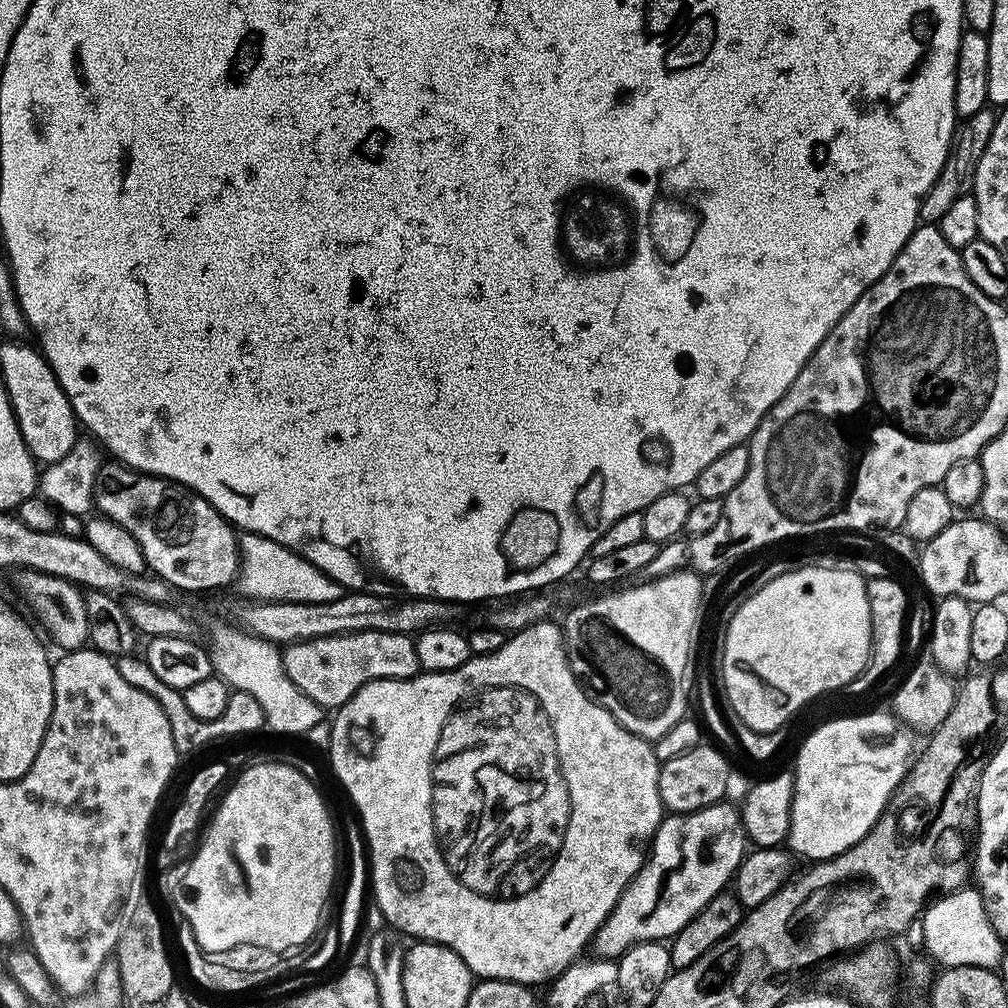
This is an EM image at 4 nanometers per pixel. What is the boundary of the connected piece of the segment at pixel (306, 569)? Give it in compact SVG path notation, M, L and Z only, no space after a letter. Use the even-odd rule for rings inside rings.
M252 533L241 537L241 565L236 586L245 599L262 600L265 604L329 604L338 602L338 598L346 594L341 584L306 558L278 542Z

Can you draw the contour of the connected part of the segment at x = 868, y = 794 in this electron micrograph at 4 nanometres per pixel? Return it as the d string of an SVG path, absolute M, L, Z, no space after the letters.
M872 712L869 716L844 716L841 720L832 720L829 724L824 724L804 745L800 748L800 753L796 756L796 768L794 767L794 775L796 777L796 793L794 794L794 802L792 803L792 825L790 826L790 834L786 841L787 847L791 849L797 857L805 856L808 862L819 862L821 860L833 860L842 854L846 854L854 846L862 843L871 832L876 829L876 824L882 819L884 812L889 811L890 805L896 793L903 787L905 780L911 774L912 768L915 766L922 753L922 742L915 731L909 728L899 716L888 712Z

